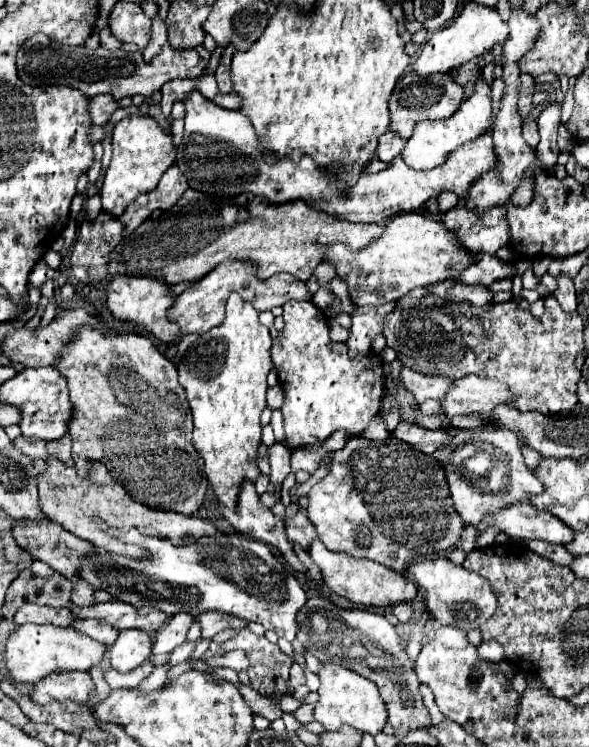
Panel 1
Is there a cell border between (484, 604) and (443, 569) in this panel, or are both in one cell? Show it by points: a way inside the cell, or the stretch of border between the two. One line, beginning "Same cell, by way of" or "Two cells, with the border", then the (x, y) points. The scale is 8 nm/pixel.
Same cell, by way of (466, 587)

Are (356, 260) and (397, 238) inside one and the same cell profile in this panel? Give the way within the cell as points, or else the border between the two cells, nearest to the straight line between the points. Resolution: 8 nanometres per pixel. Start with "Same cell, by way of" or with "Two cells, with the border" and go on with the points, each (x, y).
Same cell, by way of (375, 253)

